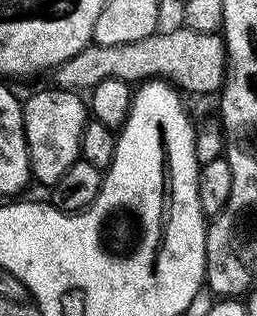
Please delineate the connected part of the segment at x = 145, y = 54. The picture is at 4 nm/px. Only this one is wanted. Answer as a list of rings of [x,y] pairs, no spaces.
[[[186,26],[178,27],[172,32],[157,30],[149,38],[125,42],[121,46],[101,46],[92,42],[54,69],[54,83],[69,92],[83,94],[95,88],[97,82],[105,82],[105,78],[121,78],[121,82],[132,86],[148,80],[165,80],[184,93],[218,93],[227,77],[227,43],[219,32],[198,32]]]

